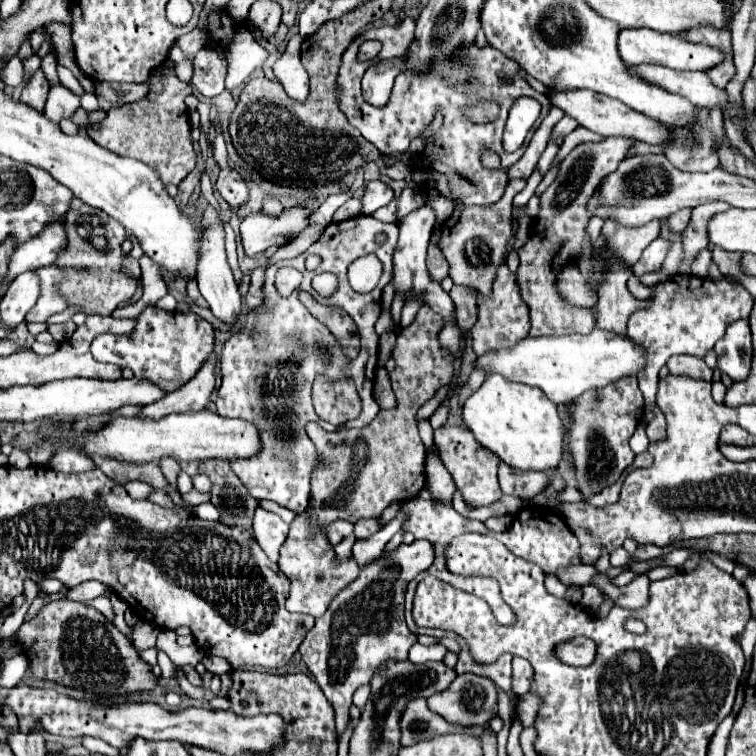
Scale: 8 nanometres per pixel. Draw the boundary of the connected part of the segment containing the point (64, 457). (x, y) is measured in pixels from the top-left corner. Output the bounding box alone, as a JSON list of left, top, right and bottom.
[50,452,96,472]

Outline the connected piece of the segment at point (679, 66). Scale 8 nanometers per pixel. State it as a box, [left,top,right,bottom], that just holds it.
[618,28,722,70]

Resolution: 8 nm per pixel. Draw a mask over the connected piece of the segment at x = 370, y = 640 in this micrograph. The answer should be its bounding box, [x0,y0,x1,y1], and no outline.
[300,540,434,734]

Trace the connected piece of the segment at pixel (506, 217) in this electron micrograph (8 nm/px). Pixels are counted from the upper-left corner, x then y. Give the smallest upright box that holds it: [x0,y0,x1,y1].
[440,180,528,296]

